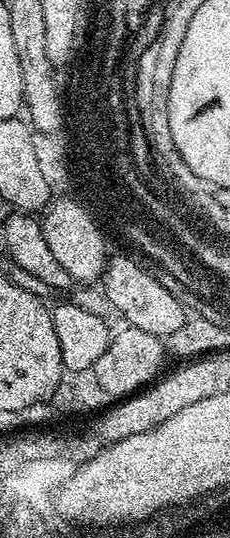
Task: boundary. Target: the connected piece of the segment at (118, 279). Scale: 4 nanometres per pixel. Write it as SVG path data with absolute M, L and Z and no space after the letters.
M117 256L108 261L103 273L105 296L109 304L122 316L124 323L130 328L147 330L147 334L167 337L179 330L187 319L187 312L181 305L181 300L169 288L164 288L147 269L136 264L129 256Z

